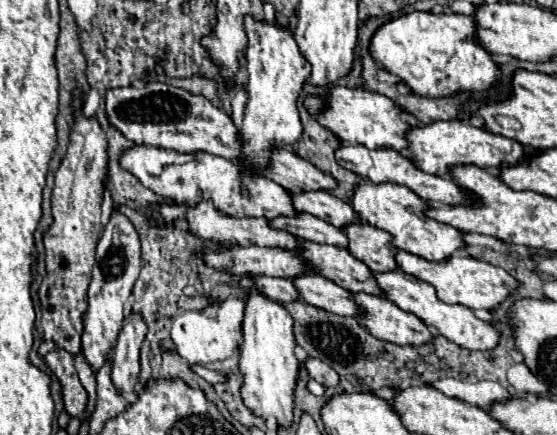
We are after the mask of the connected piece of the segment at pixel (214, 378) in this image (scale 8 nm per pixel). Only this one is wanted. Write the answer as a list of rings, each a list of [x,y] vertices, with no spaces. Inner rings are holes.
[[[192,365],[191,368],[199,377],[203,378],[212,385],[225,381],[225,378],[222,375],[203,366]]]

